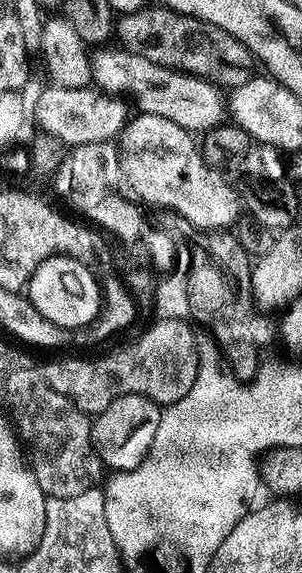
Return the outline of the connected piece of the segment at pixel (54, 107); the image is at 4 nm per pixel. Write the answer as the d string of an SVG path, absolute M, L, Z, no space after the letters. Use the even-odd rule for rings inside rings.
M54 85L33 99L33 123L44 135L57 137L65 145L80 147L86 143L106 143L114 140L129 118L128 104L122 98L112 97L94 86L65 89Z

